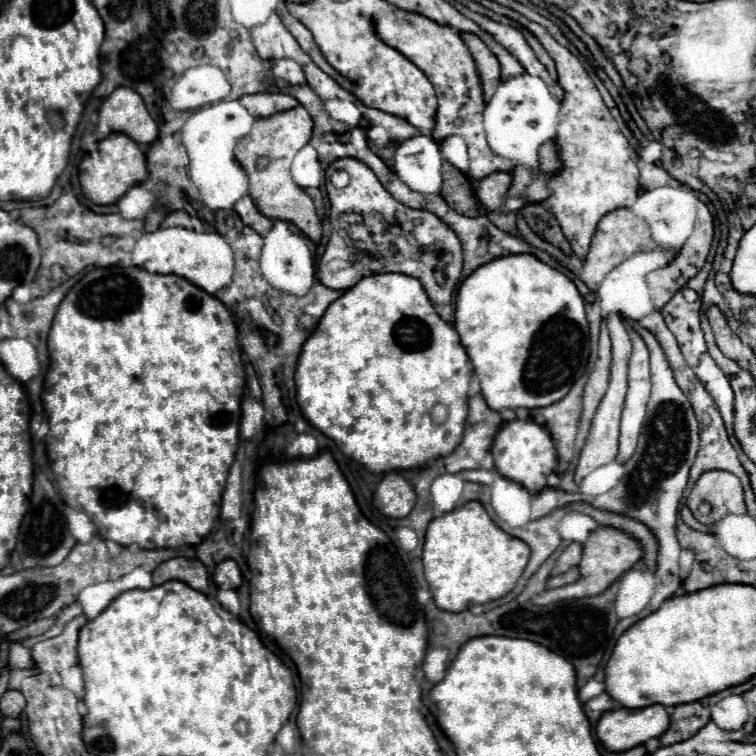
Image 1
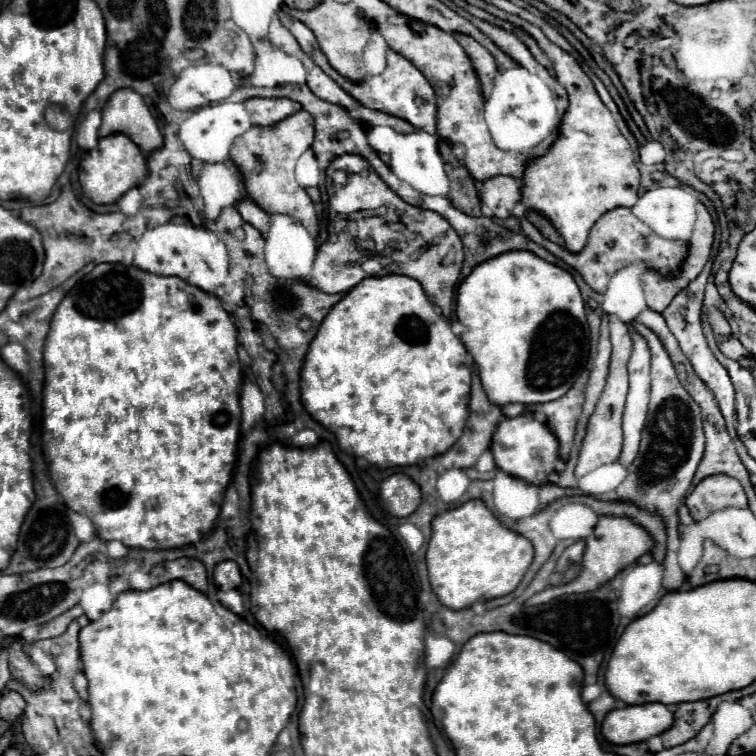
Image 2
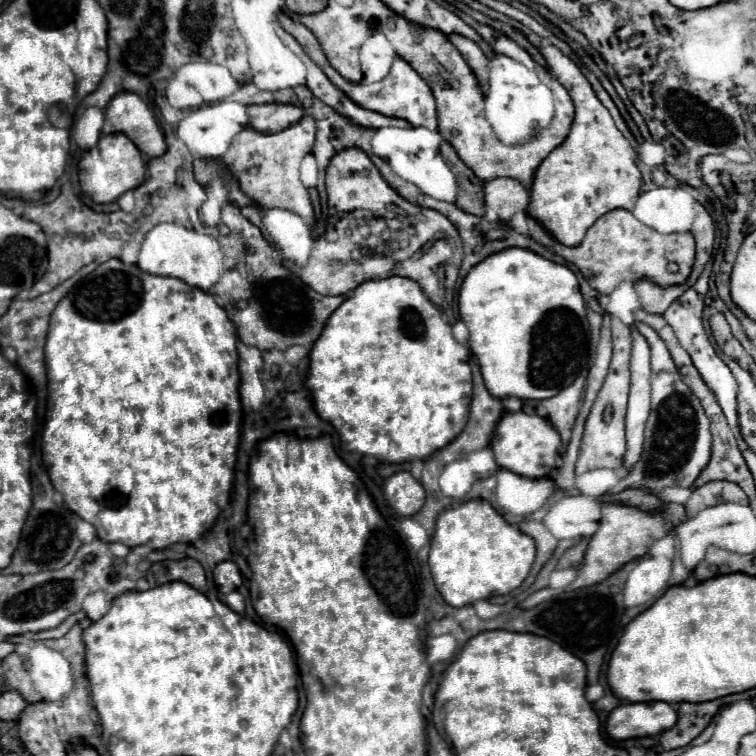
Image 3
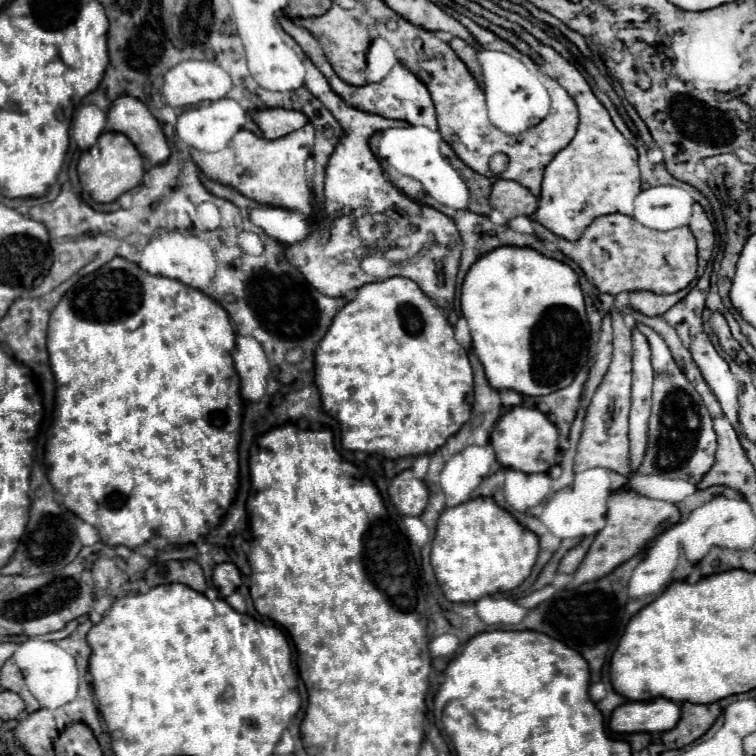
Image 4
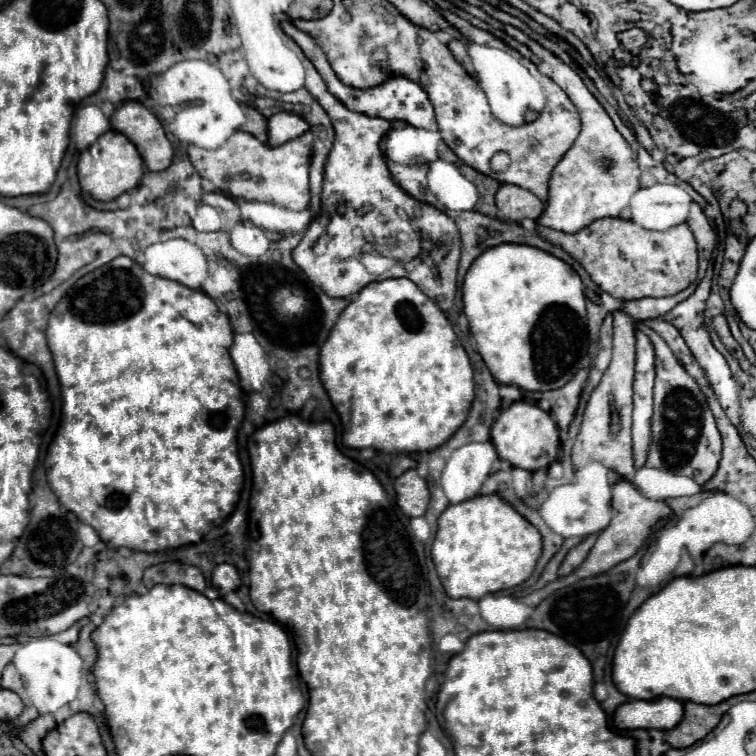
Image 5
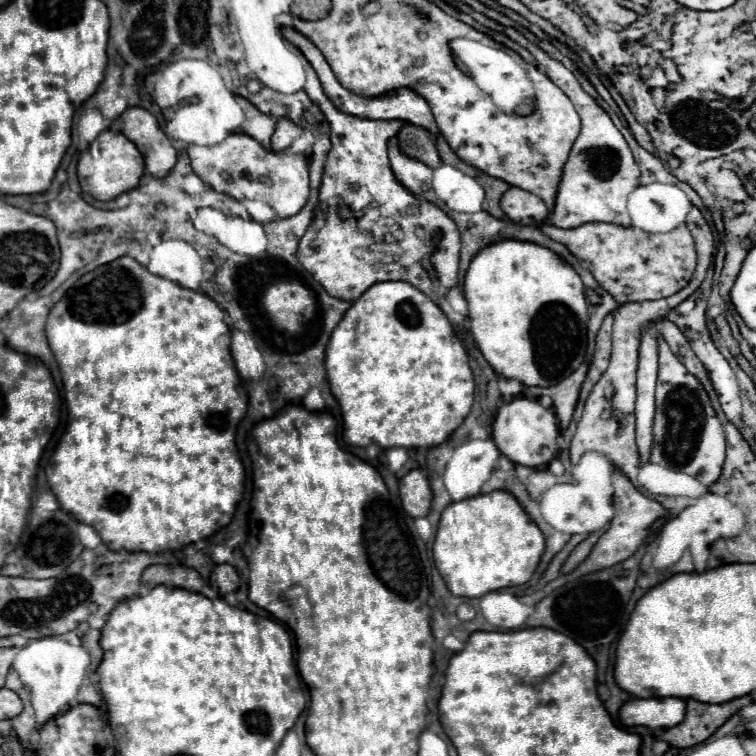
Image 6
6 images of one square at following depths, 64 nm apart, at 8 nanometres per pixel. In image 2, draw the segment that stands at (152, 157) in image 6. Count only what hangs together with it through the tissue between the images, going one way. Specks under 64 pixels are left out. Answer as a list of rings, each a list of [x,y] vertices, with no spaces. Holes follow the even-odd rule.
[[[132,88],[116,90],[102,108],[100,136],[104,138],[114,132],[126,134],[144,152],[154,152],[164,144],[158,124],[152,118],[148,106]]]

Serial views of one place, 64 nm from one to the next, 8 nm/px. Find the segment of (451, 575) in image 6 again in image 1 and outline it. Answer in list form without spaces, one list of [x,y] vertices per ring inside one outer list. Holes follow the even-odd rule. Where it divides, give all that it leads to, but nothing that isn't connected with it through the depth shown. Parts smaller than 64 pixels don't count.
[[[468,502],[434,518],[426,528],[422,548],[426,582],[436,606],[446,612],[462,612],[474,604],[486,604],[506,596],[524,572],[528,558],[528,544],[500,530],[480,502]]]

